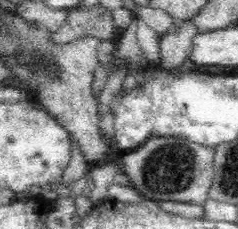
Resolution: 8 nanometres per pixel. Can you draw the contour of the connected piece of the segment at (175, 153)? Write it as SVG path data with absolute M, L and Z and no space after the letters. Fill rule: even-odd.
M156 136L122 154L121 172L144 198L204 204L209 199L207 193L213 181L214 155L216 148L200 145L184 136Z

